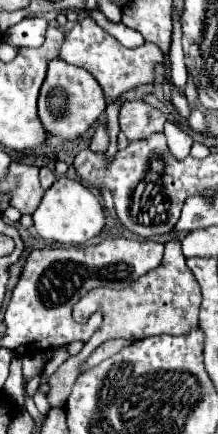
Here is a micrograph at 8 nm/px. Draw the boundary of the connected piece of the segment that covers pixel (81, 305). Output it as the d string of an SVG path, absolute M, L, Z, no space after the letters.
M168 241L164 245L164 259L162 263L154 269L136 279L130 287L118 291L118 289L92 289L88 291L76 305L74 305L74 319L78 323L86 323L96 311L102 313L102 325L94 331L94 335L88 339L84 349L68 357L60 369L48 379L50 383L50 393L48 401L52 407L64 407L70 389L78 377L80 363L84 363L90 353L100 347L104 341L110 339L126 339L126 341L138 341L144 337L152 335L184 335L190 333L194 327L198 327L198 309L200 309L200 287L198 281L194 279L192 271L186 267L186 257L182 255L180 241Z

